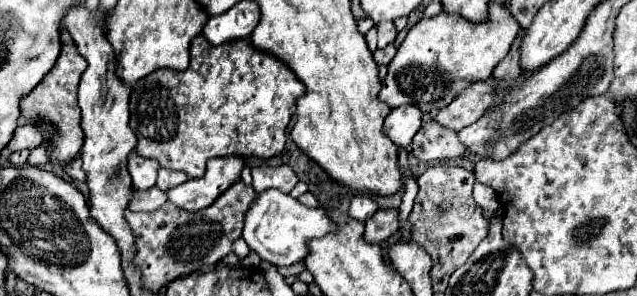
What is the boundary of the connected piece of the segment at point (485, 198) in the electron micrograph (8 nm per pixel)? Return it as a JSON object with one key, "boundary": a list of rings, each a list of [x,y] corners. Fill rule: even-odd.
{"boundary":[[[478,182],[474,183],[473,198],[485,211],[495,211],[500,207],[500,201],[497,194],[491,187],[485,184]]]}

